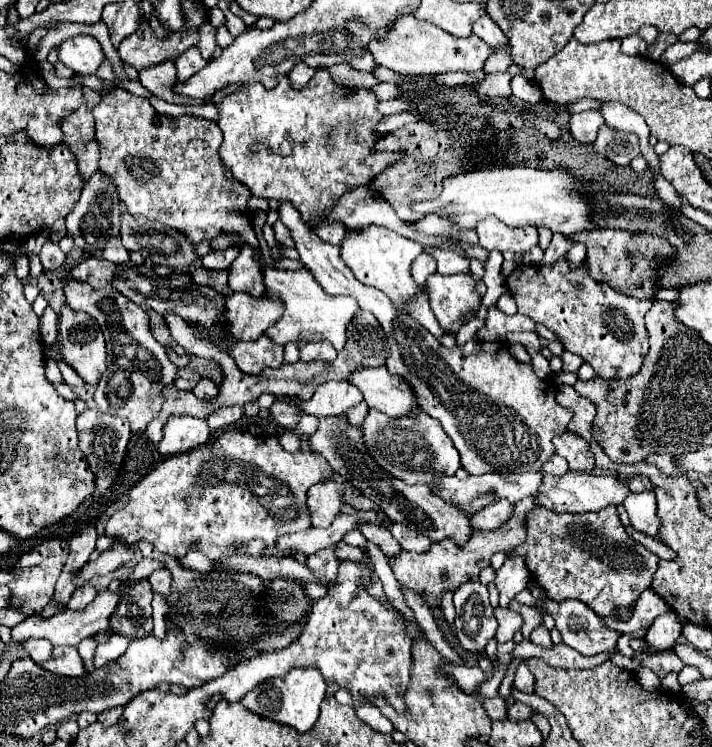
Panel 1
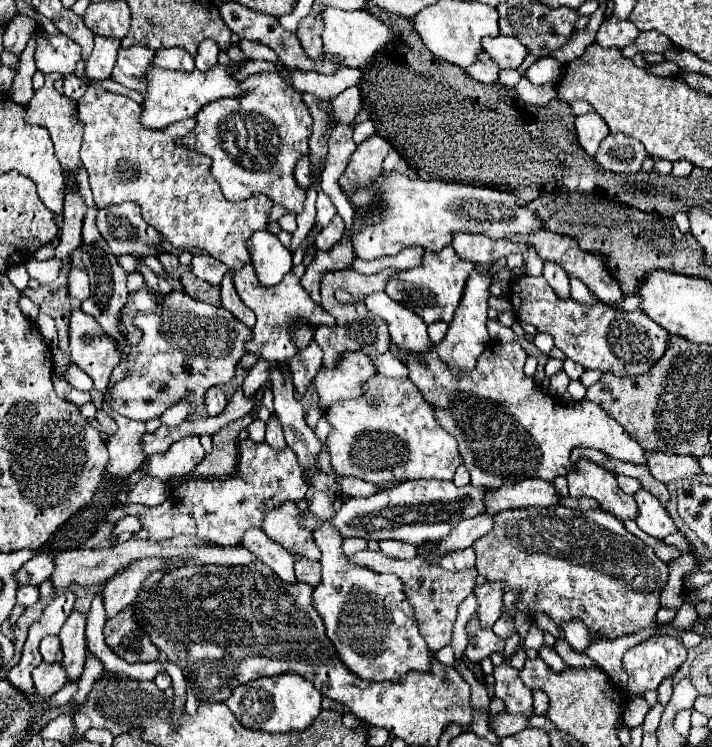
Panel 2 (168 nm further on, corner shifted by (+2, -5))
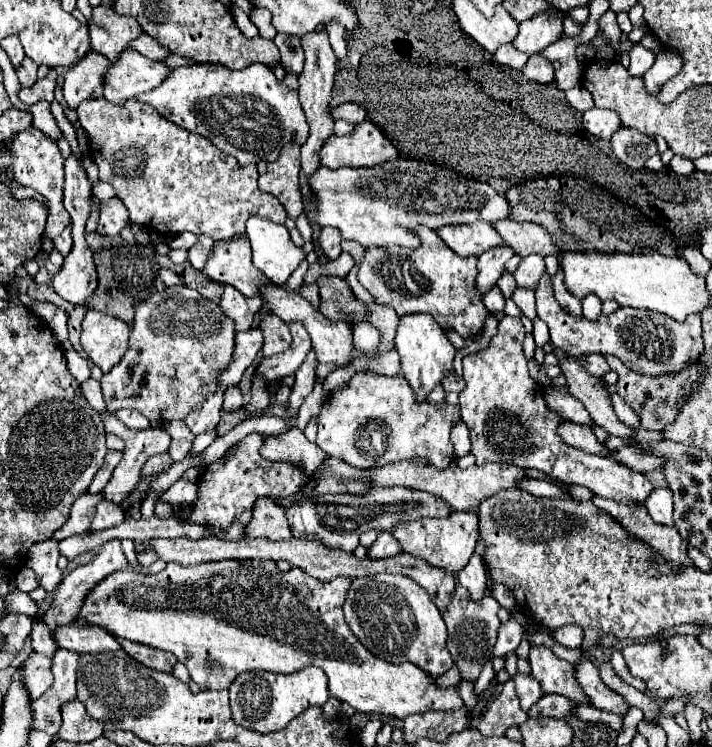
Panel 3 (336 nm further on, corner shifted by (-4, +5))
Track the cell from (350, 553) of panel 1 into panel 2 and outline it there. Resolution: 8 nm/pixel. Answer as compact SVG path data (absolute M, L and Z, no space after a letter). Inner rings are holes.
M285 502L279 510L265 514L263 532L271 540L283 544L297 554L303 554L311 560L321 560L321 552L313 540L313 534L299 524L299 518L301 510L297 508L297 502Z

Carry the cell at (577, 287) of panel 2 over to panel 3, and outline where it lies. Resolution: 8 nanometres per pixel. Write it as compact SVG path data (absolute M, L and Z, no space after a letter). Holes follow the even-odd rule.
M589 296L583 300L583 316L587 320L597 320L601 316L601 300L597 300L597 296Z

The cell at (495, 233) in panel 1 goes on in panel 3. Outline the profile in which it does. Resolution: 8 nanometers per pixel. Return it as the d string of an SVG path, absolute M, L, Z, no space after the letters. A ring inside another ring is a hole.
M487 222L441 226L437 228L437 236L459 256L479 256L485 250L503 244L501 236Z

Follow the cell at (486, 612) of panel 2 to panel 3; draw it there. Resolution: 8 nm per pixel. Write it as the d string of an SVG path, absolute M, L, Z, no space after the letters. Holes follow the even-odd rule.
M455 586L455 594L451 596L449 606L441 612L445 624L447 624L447 648L451 652L451 658L455 662L455 666L459 668L459 674L463 680L469 682L477 682L481 668L493 658L493 646L495 646L495 638L497 638L497 628L499 628L499 604L495 598L485 596L481 602L471 602L469 594L465 592L463 586Z

